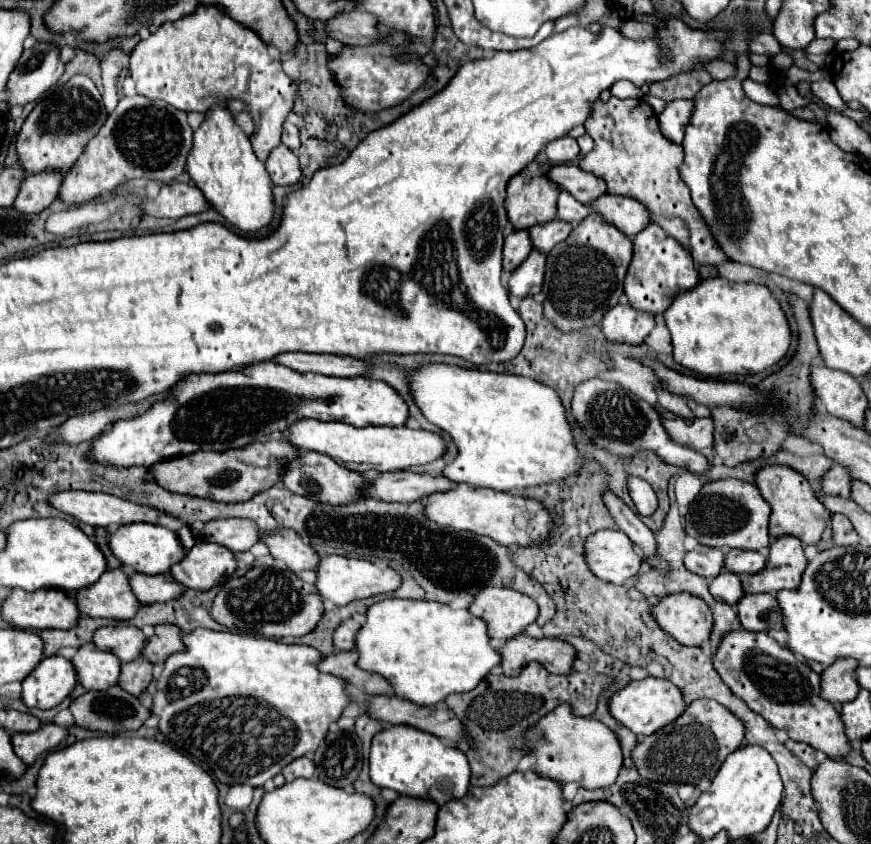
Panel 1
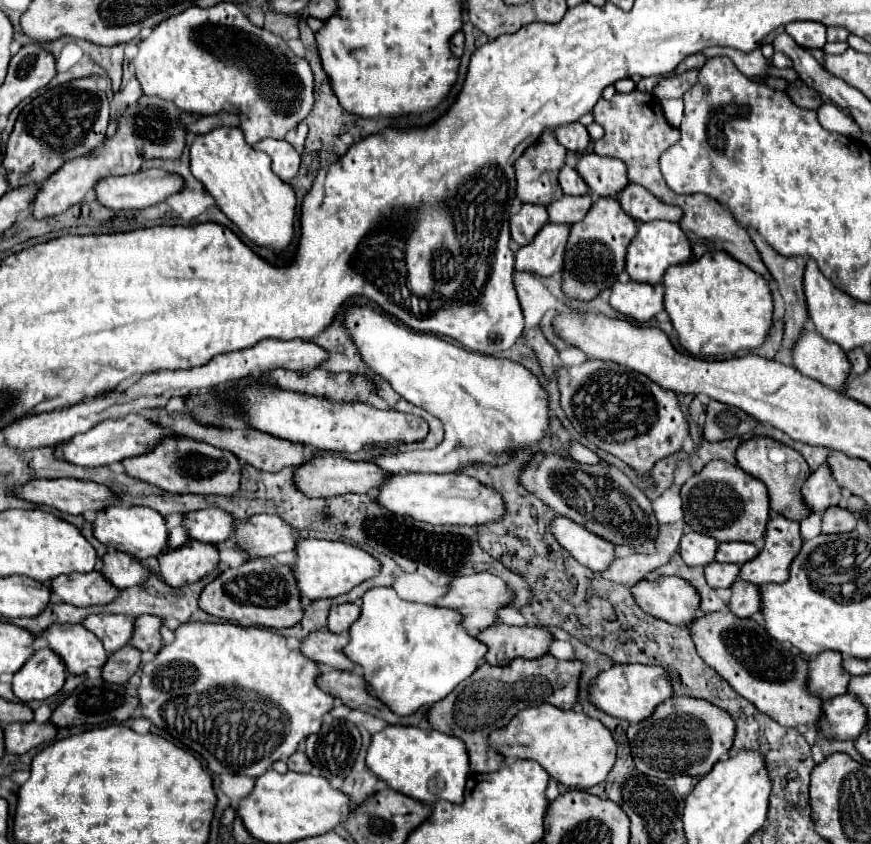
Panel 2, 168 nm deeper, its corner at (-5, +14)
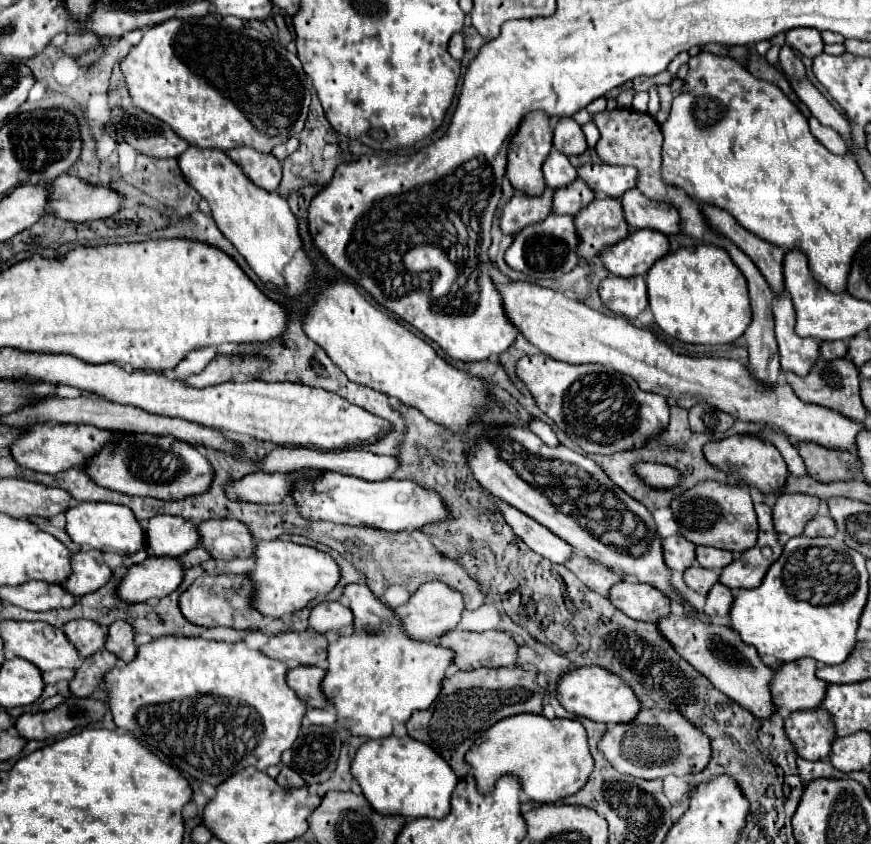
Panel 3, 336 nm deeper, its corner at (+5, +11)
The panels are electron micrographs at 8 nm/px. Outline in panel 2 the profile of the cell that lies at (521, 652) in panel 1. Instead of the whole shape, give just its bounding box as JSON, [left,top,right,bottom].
[476,625,552,665]

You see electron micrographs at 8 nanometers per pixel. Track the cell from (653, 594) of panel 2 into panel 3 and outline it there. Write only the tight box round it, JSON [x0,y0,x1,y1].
[610,582,670,622]

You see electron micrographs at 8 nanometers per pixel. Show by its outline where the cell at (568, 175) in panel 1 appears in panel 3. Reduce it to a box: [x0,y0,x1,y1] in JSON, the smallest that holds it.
[578,164,636,198]

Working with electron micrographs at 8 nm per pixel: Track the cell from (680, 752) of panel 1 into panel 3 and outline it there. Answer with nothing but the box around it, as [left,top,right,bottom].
[600,708,712,778]

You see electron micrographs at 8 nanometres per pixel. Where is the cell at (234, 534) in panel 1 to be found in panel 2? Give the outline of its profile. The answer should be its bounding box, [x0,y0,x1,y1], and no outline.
[184,507,234,543]

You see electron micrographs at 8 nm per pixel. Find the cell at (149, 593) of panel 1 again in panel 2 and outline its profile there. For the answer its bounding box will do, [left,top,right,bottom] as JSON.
[102,549,148,589]

